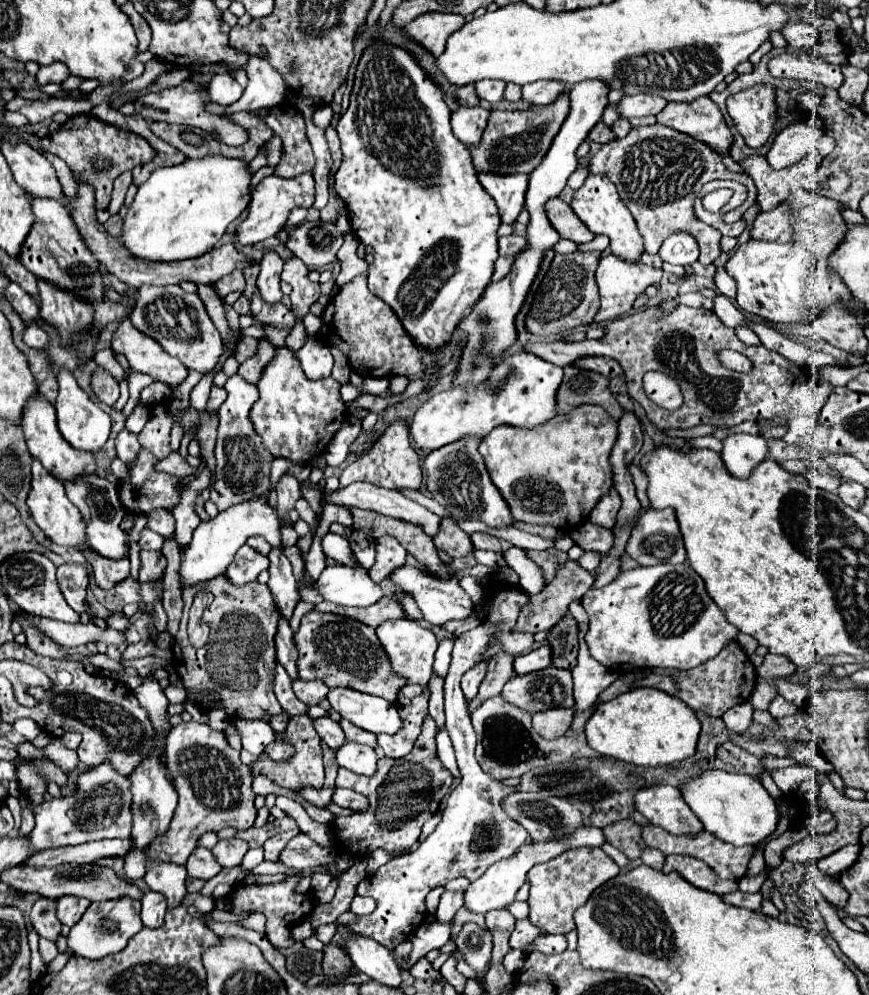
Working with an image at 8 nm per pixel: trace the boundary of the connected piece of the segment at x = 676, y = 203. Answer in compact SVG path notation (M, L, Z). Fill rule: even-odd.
M660 123L648 125L648 127L634 127L624 139L616 139L612 143L602 145L602 149L590 157L588 173L590 175L600 173L610 177L610 181L618 189L620 199L632 211L638 223L638 229L644 237L646 251L650 255L658 253L662 241L670 233L684 231L684 233L690 233L694 239L698 239L704 265L714 263L716 257L720 255L722 233L696 219L692 205L700 189L714 179L734 179L746 187L748 196L742 206L724 216L724 222L728 224L742 219L744 213L756 201L756 185L746 173L728 171L720 155L714 153L710 147L706 147L704 143L696 141L690 135L678 133Z

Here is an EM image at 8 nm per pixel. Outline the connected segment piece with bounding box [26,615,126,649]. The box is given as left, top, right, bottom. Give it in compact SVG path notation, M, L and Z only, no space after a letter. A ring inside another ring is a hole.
M26 615L28 621L32 621L34 625L38 625L42 631L46 631L46 635L66 647L66 649L74 649L74 647L80 647L80 645L86 645L90 641L100 641L100 643L106 643L106 645L118 645L122 643L126 637L124 633L116 631L116 629L100 629L98 625L94 623L76 623L76 625L66 625L66 623L60 623L60 621L48 621L48 619L38 619L38 617L30 617Z

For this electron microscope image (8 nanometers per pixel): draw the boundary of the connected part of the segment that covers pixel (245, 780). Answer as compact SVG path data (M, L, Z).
M188 721L174 727L166 741L168 771L176 781L180 803L166 835L158 837L146 851L130 851L124 857L124 875L128 881L140 881L146 875L146 861L172 861L186 865L190 853L198 847L198 839L208 831L220 831L232 827L246 831L254 827L256 793L252 791L250 767L240 761L240 753L234 751L220 731L210 729L204 723Z

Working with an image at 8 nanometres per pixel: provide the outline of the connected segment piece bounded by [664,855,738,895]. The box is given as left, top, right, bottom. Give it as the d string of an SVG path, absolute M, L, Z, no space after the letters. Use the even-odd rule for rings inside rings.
M670 855L670 857L666 857L664 871L666 873L676 871L688 883L692 883L694 887L716 893L716 895L726 895L726 893L732 893L732 891L738 889L738 881L720 879L718 875L714 875L714 871L706 863L702 863L702 861L694 859L694 857L686 857L686 855Z

